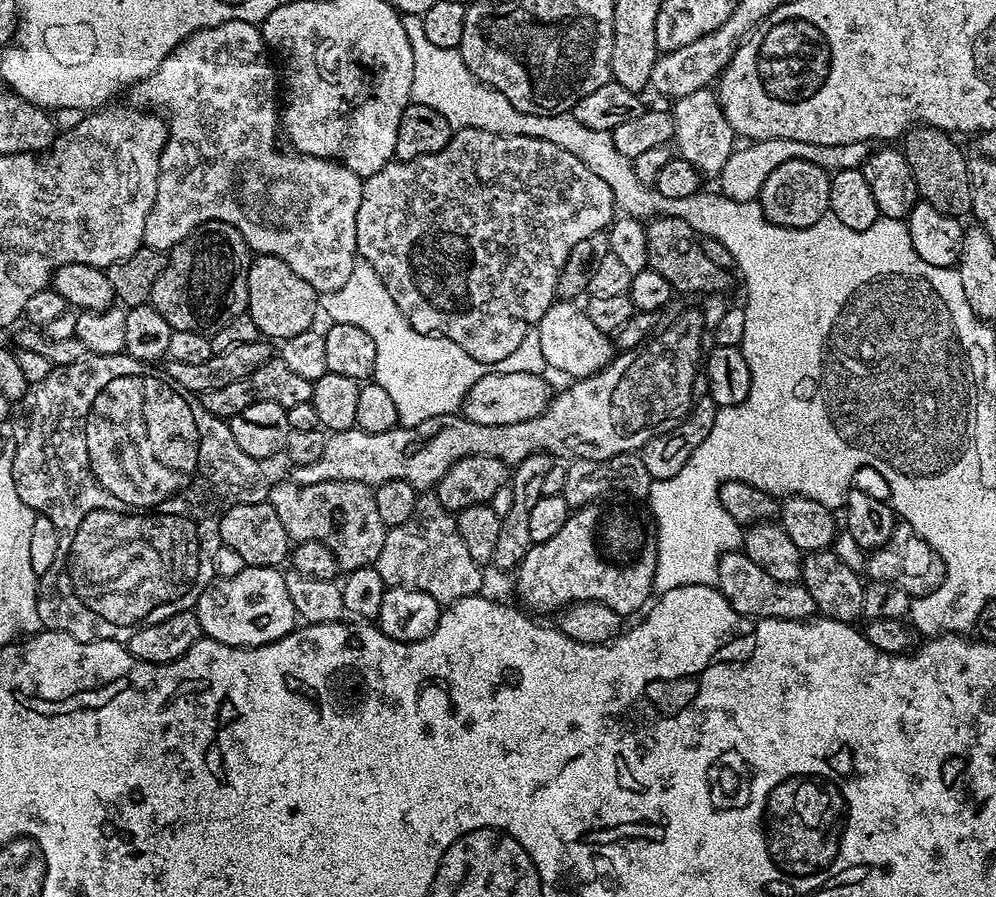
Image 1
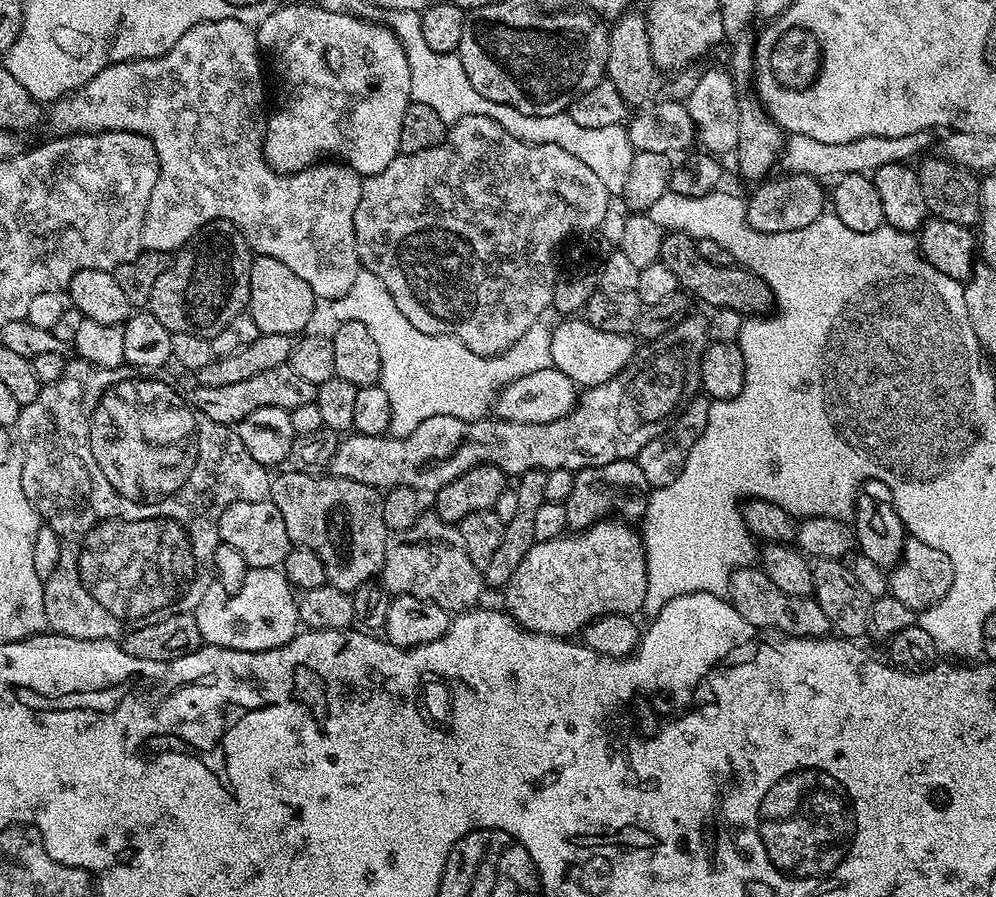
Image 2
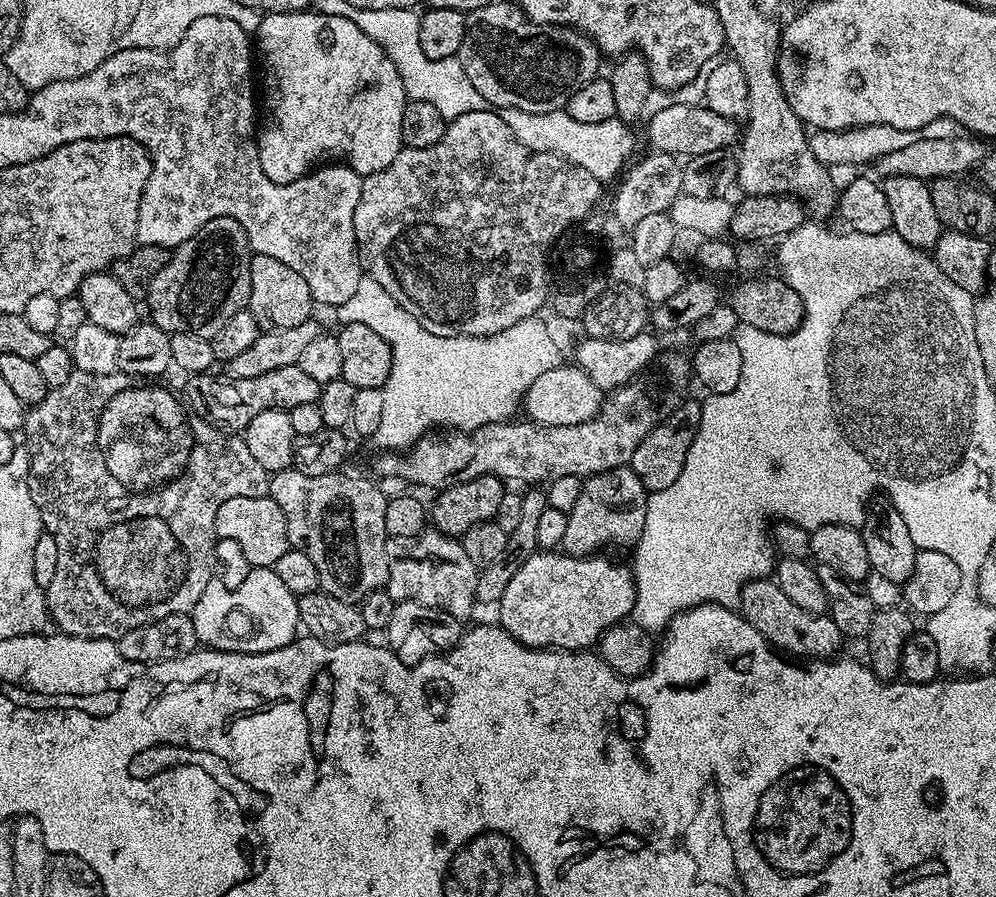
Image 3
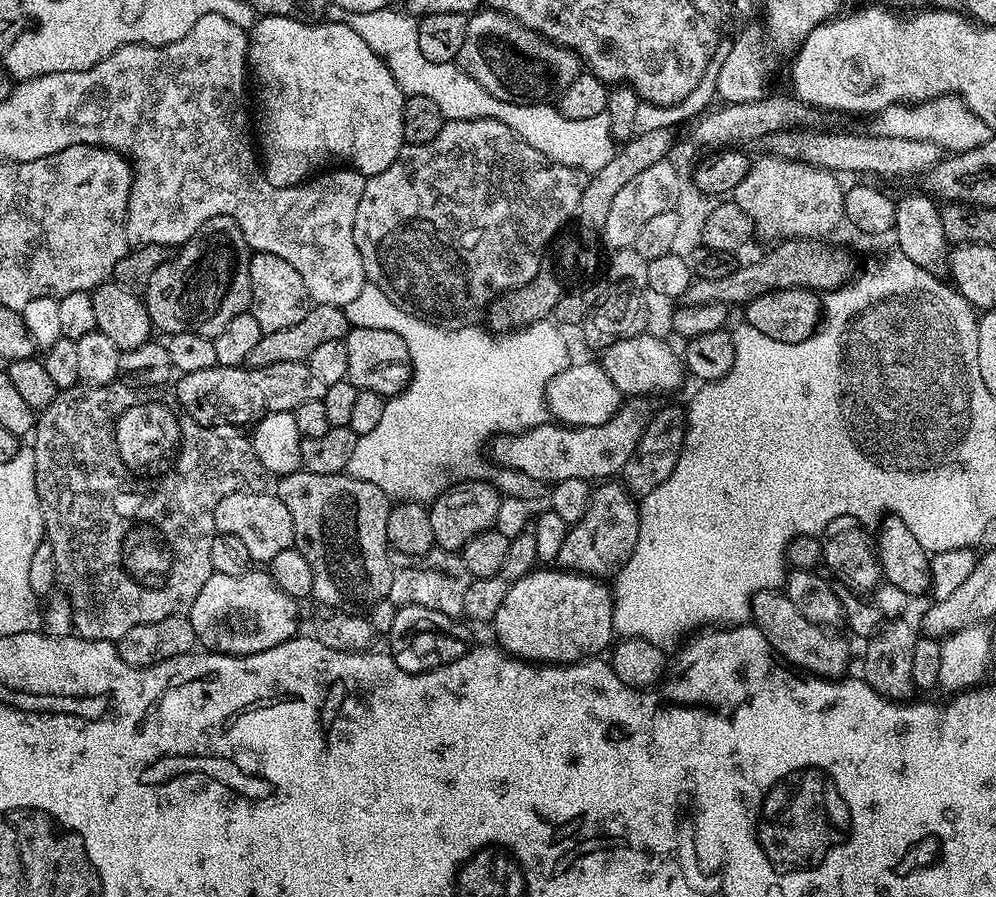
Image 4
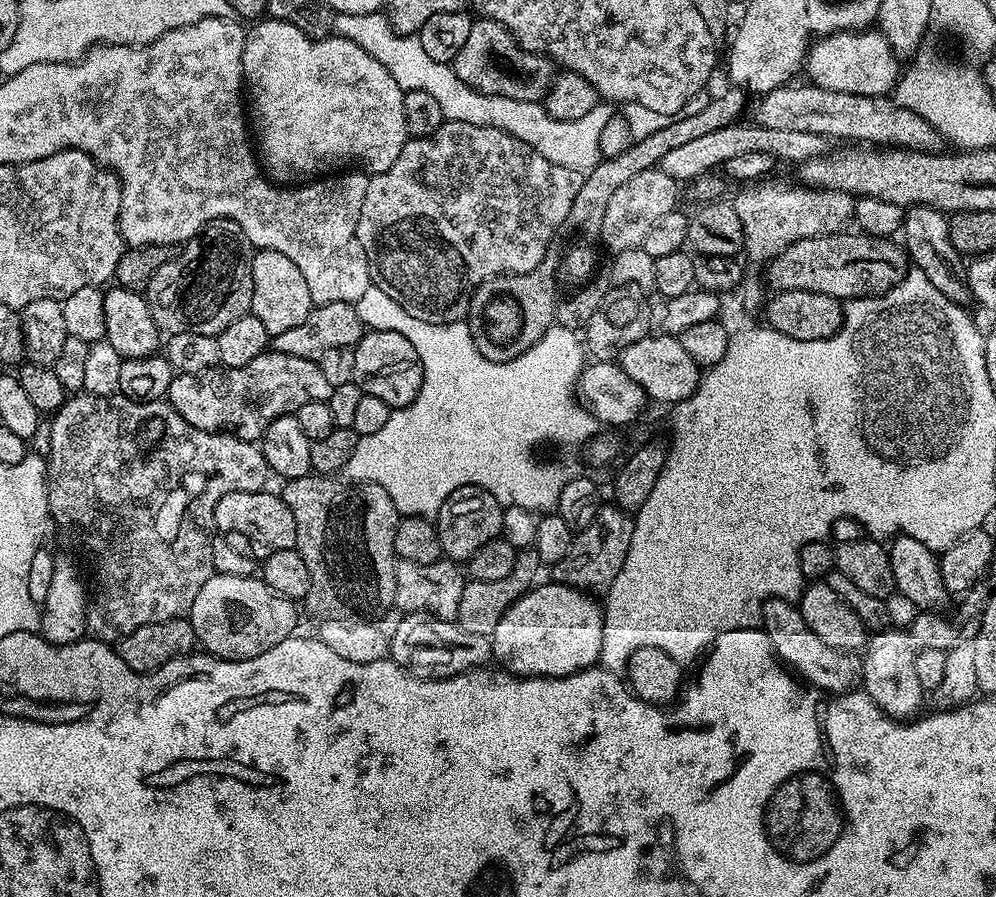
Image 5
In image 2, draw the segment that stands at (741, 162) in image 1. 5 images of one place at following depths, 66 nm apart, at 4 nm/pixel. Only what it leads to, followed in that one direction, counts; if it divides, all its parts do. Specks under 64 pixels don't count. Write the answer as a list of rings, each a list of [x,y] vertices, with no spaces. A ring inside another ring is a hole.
[[[928,132],[906,134],[902,138],[867,136],[854,142],[818,142],[815,138],[789,135],[782,149],[782,164],[789,173],[804,172],[807,176],[839,178],[846,174],[871,174],[887,164],[911,161],[915,152],[920,152],[928,144]]]

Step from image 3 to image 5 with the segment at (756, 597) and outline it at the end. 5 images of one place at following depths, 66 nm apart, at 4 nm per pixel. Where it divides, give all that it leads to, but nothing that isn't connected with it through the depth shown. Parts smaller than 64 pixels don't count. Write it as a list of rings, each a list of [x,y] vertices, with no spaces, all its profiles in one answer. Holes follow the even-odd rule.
[[[767,600],[760,612],[762,631],[768,635],[777,656],[801,681],[825,694],[855,692],[864,683],[864,662],[857,653],[834,650],[804,626],[799,607],[791,600]]]

